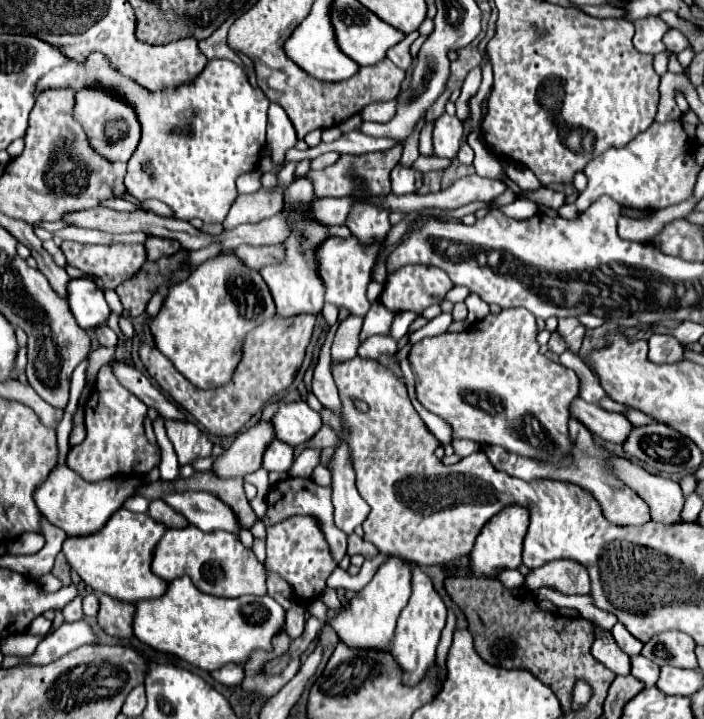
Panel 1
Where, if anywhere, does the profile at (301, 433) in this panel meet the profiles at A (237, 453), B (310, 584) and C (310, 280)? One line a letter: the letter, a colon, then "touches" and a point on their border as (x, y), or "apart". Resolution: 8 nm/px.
A: touches (272, 428)
B: apart
C: apart

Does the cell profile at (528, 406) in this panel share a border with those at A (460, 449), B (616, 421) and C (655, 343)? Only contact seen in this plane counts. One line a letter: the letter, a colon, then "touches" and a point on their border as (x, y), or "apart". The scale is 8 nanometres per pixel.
A: touches (466, 439)
B: touches (568, 406)
C: apart

